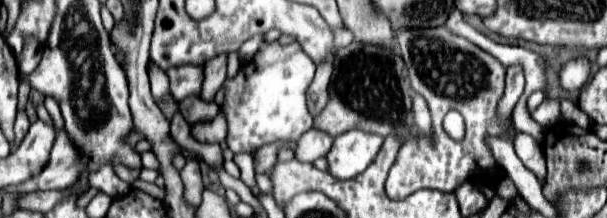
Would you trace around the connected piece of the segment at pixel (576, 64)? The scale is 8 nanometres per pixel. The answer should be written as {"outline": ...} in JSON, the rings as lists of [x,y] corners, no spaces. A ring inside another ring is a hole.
{"outline":[[[588,58],[572,60],[572,62],[568,62],[568,64],[562,68],[560,84],[562,84],[562,88],[566,88],[566,90],[582,88],[582,86],[586,84],[586,80],[588,80],[588,74],[590,74],[590,62],[588,62]]]}

